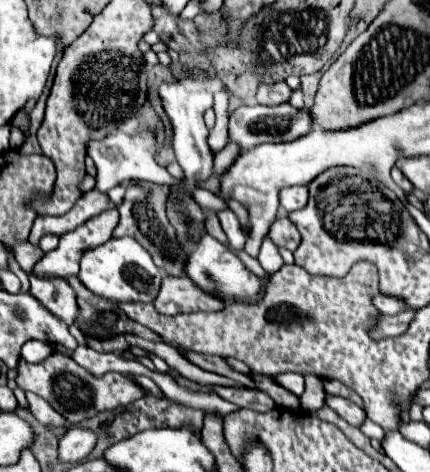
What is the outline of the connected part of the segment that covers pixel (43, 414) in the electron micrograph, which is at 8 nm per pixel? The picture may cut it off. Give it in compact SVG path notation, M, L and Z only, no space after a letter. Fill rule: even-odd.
M27 392L27 400L29 400L29 410L31 414L45 426L65 426L67 422L63 420L63 416L59 412L55 412L41 396L35 396L33 392Z

